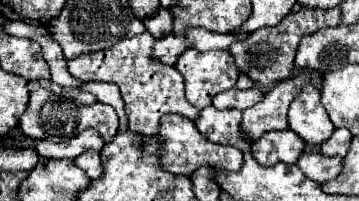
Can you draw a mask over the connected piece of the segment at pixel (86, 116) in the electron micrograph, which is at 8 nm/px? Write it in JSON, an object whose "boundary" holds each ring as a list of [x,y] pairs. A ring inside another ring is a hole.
{"boundary":[[[39,88],[39,90],[31,92],[27,110],[21,116],[19,126],[21,126],[23,134],[33,138],[33,140],[53,140],[53,142],[59,142],[59,140],[73,138],[73,136],[81,134],[81,130],[95,128],[103,136],[105,142],[111,142],[115,138],[115,134],[117,134],[117,114],[107,104],[95,102],[93,106],[81,106],[81,104],[77,104],[77,102],[65,98],[65,96],[57,96],[53,92],[47,92],[47,90]]]}

